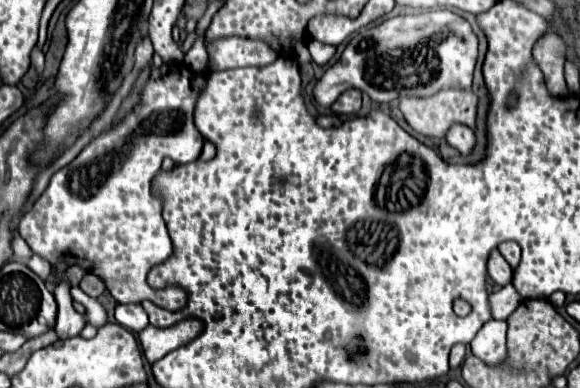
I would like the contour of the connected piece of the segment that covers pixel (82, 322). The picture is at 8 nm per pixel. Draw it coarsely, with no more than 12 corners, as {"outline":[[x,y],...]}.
{"outline":[[70,282],[54,290],[58,302],[56,334],[72,338],[82,332],[86,318],[72,306]]}

